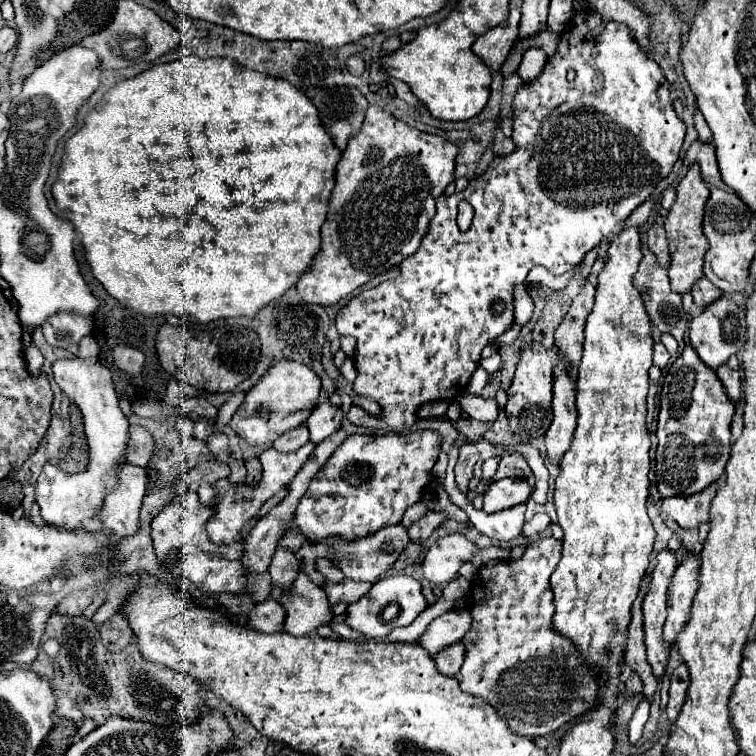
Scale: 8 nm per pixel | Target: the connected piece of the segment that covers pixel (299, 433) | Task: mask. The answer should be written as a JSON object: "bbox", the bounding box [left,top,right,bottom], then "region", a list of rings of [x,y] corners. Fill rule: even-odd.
{"bbox":[273,426,309,452],"region":[[[299,426],[297,430],[289,430],[289,434],[283,434],[281,438],[277,438],[273,442],[273,448],[277,448],[279,452],[295,452],[307,442],[309,442],[309,430],[307,426]]]}

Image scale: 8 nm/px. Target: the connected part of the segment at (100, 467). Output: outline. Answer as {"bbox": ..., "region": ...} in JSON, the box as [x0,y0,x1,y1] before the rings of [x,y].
{"bbox":[35,360,129,532],"region":[[[57,360],[53,364],[53,376],[59,388],[67,396],[73,396],[73,402],[83,414],[85,436],[89,442],[89,468],[79,474],[67,474],[61,470],[57,461],[50,461],[45,464],[37,480],[35,500],[47,524],[69,532],[79,532],[85,530],[85,520],[93,520],[99,514],[105,496],[113,490],[113,486],[117,486],[115,472],[127,454],[129,422],[119,408],[119,398],[115,394],[111,372],[97,360]]]}

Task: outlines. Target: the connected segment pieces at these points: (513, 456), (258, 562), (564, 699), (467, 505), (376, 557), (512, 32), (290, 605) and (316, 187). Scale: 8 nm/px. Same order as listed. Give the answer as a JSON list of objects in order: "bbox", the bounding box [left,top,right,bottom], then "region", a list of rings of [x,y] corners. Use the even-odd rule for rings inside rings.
[{"bbox":[493,452,532,482],"region":[[[507,452],[507,454],[501,456],[501,464],[499,464],[497,474],[493,476],[493,482],[501,480],[501,478],[507,478],[507,476],[527,478],[529,474],[532,474],[532,470],[527,466],[527,460],[521,454]]]},{"bbox":[243,428,347,572],"region":[[[341,428],[341,430],[333,432],[329,438],[325,438],[321,444],[317,444],[315,450],[313,450],[313,454],[309,456],[309,460],[303,464],[303,468],[297,472],[297,476],[295,476],[295,478],[291,480],[291,484],[287,486],[287,488],[289,488],[287,496],[285,496],[275,508],[271,508],[271,510],[253,526],[253,530],[251,530],[249,536],[245,538],[243,566],[245,566],[247,572],[267,572],[267,568],[269,568],[269,564],[271,564],[271,558],[273,558],[273,554],[275,554],[275,550],[277,550],[277,542],[279,542],[279,538],[291,528],[291,520],[295,518],[297,504],[299,504],[299,500],[303,498],[303,494],[307,492],[309,482],[311,482],[313,476],[319,472],[319,468],[329,460],[329,456],[333,454],[333,450],[335,450],[341,442],[345,442],[345,438],[347,438],[347,432]]]},{"bbox":[461,536,607,738],"region":[[[549,536],[537,538],[527,544],[525,554],[519,560],[505,560],[493,566],[483,566],[473,580],[473,626],[465,634],[463,642],[467,646],[465,662],[461,666],[461,690],[483,698],[489,702],[513,732],[529,738],[549,736],[573,718],[579,718],[595,708],[599,698],[599,688],[607,680],[605,674],[595,674],[589,670],[587,662],[581,658],[577,646],[555,632],[553,628],[553,592],[549,588],[549,576],[557,568],[561,559],[562,541]]]},{"bbox":[463,502,525,542],"region":[[[463,502],[463,508],[471,520],[471,524],[483,532],[485,536],[499,542],[509,542],[521,536],[525,522],[525,506],[513,506],[513,510],[501,510],[495,514],[487,514],[483,510],[475,510],[471,502]]]},{"bbox":[315,524,409,584],"region":[[[397,524],[397,526],[381,528],[377,534],[369,536],[369,538],[361,538],[361,542],[337,542],[337,538],[333,538],[333,544],[321,542],[321,544],[315,544],[315,548],[321,550],[323,558],[331,558],[341,568],[345,578],[355,580],[355,582],[373,584],[379,580],[379,576],[383,576],[387,570],[391,570],[393,562],[399,558],[399,554],[403,552],[403,548],[407,544],[409,544],[407,530],[401,524]]]},{"bbox":[471,8,521,70],"region":[[[511,8],[511,14],[509,18],[485,32],[483,36],[479,36],[475,40],[475,44],[471,46],[471,50],[491,68],[491,70],[501,70],[501,64],[507,60],[515,40],[517,40],[517,34],[519,34],[519,18],[521,18],[521,10],[519,8]]]},{"bbox":[271,572,333,636],"region":[[[299,572],[289,596],[281,594],[279,590],[273,590],[271,596],[277,598],[281,606],[285,606],[287,618],[283,630],[291,636],[311,634],[319,626],[325,626],[333,620],[331,604],[327,600],[325,590],[315,586],[305,572]]]},{"bbox":[53,56,341,324],"region":[[[187,56],[169,64],[153,66],[135,78],[123,80],[101,98],[101,102],[89,112],[85,126],[65,144],[59,178],[53,184],[53,196],[61,214],[81,234],[85,258],[93,276],[113,298],[145,316],[173,315],[184,321],[208,324],[233,316],[253,318],[263,306],[293,288],[301,274],[309,270],[313,258],[321,252],[321,226],[327,220],[327,204],[335,186],[335,166],[339,160],[341,150],[325,130],[315,104],[301,90],[267,74],[253,70],[243,72],[229,58],[201,60],[197,56]]]}]

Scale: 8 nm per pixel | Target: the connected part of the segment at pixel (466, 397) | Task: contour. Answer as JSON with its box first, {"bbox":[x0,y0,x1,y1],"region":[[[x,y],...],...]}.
{"bbox":[458,392,497,422],"region":[[[465,392],[458,398],[461,409],[474,419],[493,422],[497,418],[497,402],[495,400],[485,400],[481,396],[474,396]]]}

